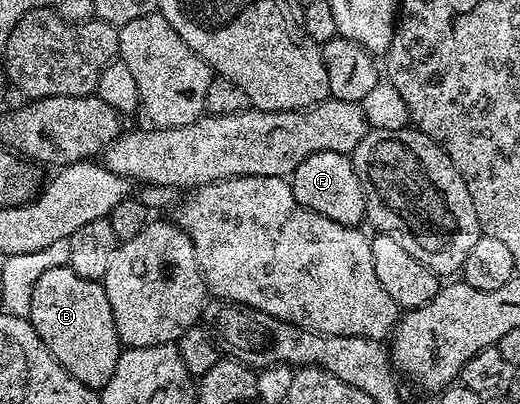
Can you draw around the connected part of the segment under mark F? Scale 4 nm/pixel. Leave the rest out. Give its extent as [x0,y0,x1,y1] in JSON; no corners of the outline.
[289,152,367,227]

